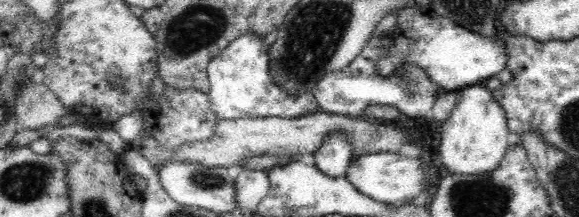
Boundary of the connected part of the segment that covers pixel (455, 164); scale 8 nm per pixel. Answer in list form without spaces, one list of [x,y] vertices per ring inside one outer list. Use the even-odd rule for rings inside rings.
[[[474,84],[459,89],[460,98],[450,116],[444,120],[441,132],[440,160],[449,175],[484,175],[493,172],[508,151],[510,134],[505,112],[493,99],[486,85]]]

